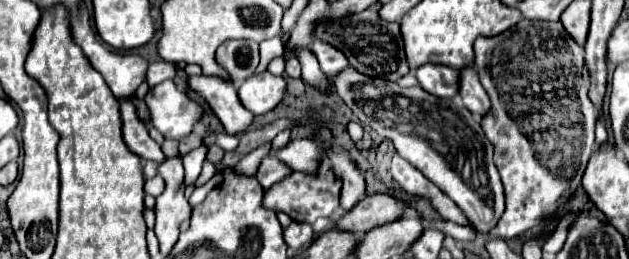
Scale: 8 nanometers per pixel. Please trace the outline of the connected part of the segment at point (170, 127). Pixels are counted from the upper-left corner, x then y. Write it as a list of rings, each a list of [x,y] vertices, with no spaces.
[[[164,80],[150,88],[144,102],[150,112],[150,122],[146,124],[152,124],[166,140],[188,136],[202,116],[202,108],[180,92],[174,80]]]

